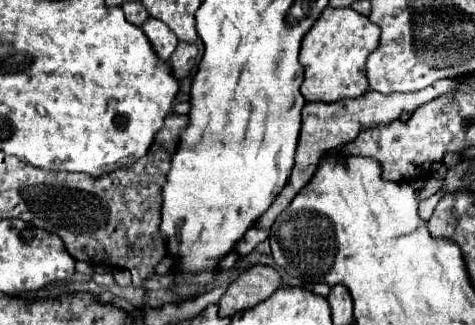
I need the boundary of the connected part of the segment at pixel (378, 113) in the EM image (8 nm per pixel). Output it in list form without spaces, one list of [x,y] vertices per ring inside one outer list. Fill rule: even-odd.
[[[443,79],[443,81],[433,83],[431,87],[415,91],[415,93],[383,95],[377,91],[367,91],[365,95],[361,95],[357,99],[343,99],[343,101],[335,101],[335,103],[305,103],[305,107],[301,111],[301,133],[299,133],[299,143],[297,143],[297,151],[295,151],[295,165],[291,169],[291,175],[289,175],[285,187],[281,189],[281,193],[277,195],[277,199],[273,201],[273,205],[267,209],[267,213],[263,213],[257,219],[255,227],[257,229],[269,229],[271,227],[271,223],[277,219],[277,215],[297,195],[297,191],[301,191],[309,183],[323,153],[339,149],[345,143],[353,141],[363,129],[371,129],[379,123],[395,121],[401,117],[403,111],[409,115],[409,113],[413,113],[413,109],[421,107],[425,101],[437,99],[439,95],[445,95],[445,93],[453,93],[453,87],[457,87],[457,79]]]

